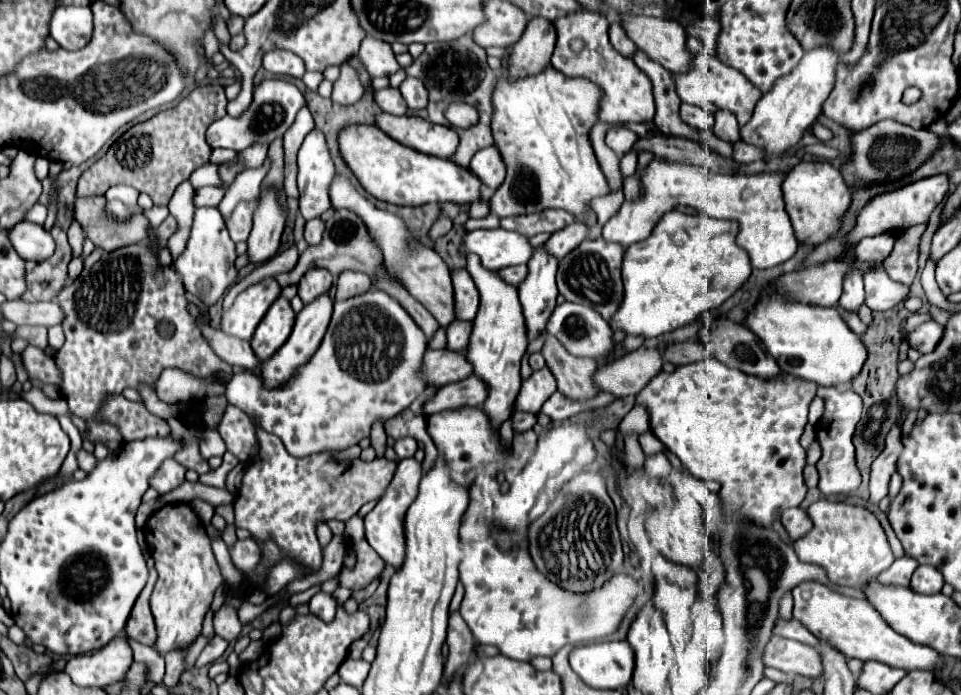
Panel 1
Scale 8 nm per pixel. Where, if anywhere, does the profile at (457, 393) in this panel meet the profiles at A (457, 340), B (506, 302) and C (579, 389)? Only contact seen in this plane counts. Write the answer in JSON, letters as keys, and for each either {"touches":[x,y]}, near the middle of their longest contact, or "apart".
{"A":"apart","B":{"touches":[486,385]},"C":"apart"}

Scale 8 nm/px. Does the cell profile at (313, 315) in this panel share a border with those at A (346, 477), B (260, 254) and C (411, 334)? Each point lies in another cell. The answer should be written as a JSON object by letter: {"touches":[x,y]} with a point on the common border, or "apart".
{"A":"apart","B":"apart","C":{"touches":[303,363]}}

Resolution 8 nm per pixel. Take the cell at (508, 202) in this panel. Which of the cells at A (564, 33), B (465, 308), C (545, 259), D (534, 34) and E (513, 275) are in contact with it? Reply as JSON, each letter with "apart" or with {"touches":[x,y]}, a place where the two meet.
{"A":{"touches":[583,78]},"B":"apart","C":"apart","D":{"touches":[524,76]},"E":"apart"}

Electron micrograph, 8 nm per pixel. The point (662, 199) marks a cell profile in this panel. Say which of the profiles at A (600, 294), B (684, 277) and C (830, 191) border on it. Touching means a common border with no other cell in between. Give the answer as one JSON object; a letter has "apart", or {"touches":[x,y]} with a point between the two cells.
{"A":{"touches":[613,242]},"B":{"touches":[735,237]},"C":{"touches":[786,210]}}

